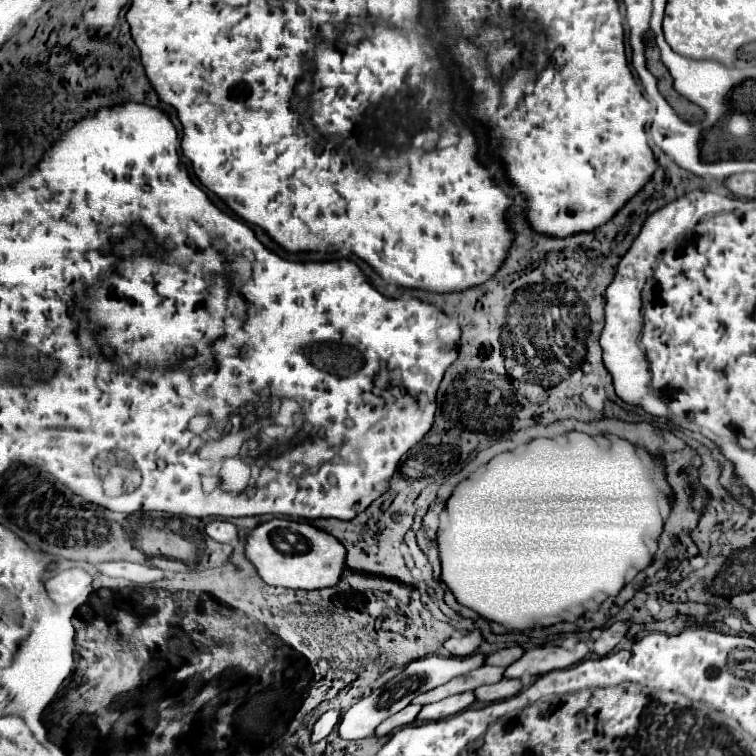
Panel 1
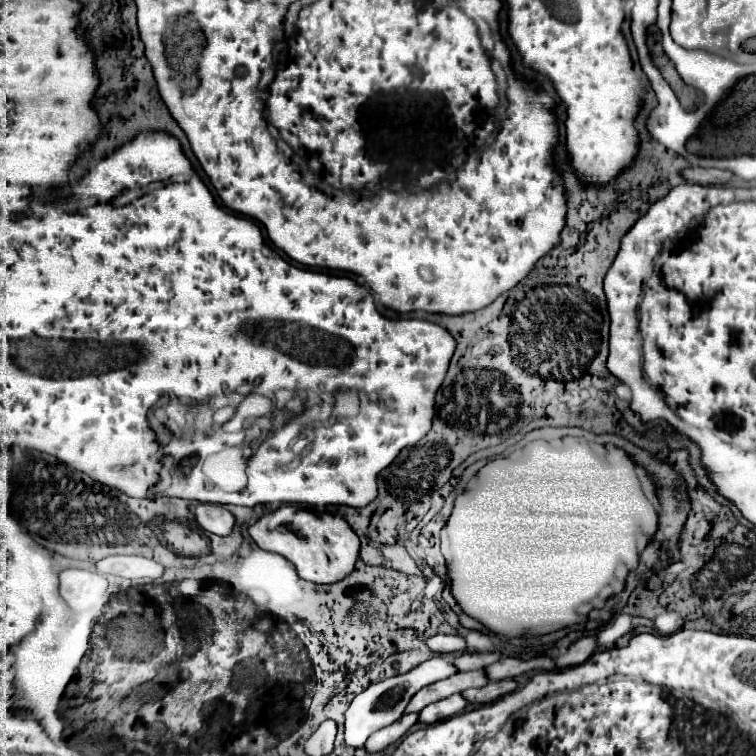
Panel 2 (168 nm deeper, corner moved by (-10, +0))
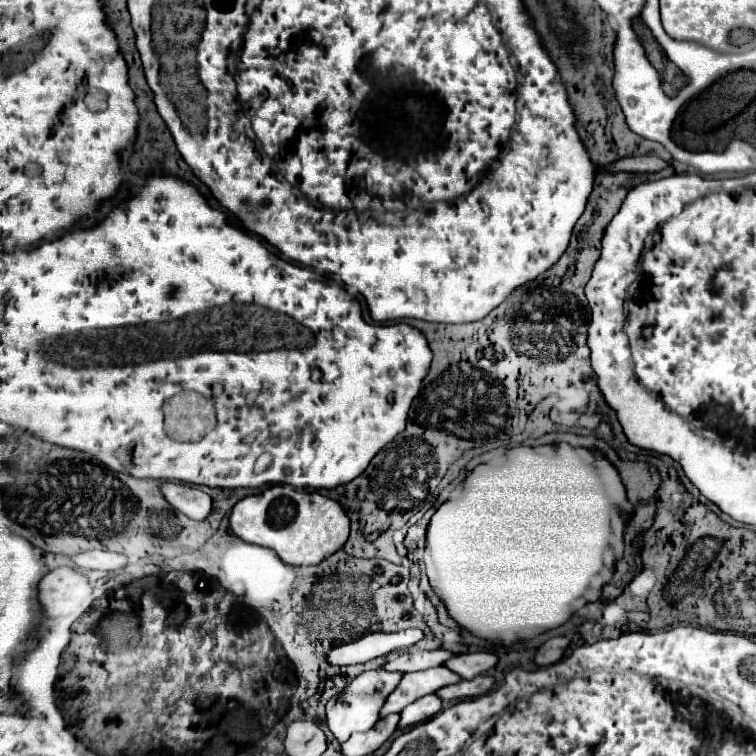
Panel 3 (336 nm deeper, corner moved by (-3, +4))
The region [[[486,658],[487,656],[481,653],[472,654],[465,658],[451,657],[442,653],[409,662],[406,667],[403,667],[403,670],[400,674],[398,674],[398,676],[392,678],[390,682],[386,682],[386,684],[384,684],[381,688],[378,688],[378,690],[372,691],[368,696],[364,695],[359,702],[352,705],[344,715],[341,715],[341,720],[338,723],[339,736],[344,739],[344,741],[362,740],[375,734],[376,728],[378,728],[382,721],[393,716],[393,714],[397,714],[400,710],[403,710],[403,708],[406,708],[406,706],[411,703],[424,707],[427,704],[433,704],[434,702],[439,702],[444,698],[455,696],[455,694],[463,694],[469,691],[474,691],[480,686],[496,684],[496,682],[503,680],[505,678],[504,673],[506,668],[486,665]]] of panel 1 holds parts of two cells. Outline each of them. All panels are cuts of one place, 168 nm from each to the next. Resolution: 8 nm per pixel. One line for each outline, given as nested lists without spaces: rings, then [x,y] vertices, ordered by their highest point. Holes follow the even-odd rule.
[[[476,653],[465,658],[451,657],[447,654],[431,655],[409,662],[403,670],[384,686],[374,690],[368,696],[364,695],[359,702],[350,707],[338,723],[339,736],[344,741],[362,740],[375,734],[376,728],[386,720],[386,718],[397,714],[403,708],[413,703],[414,698],[424,694],[433,688],[443,686],[445,682],[450,682],[453,678],[464,676],[472,670],[477,670],[486,665],[485,654]]]
[[[484,665],[482,668],[472,670],[468,674],[460,677],[453,678],[450,682],[445,682],[443,686],[433,688],[424,694],[416,696],[413,704],[426,706],[439,702],[444,698],[455,696],[455,694],[463,694],[469,691],[474,691],[480,686],[496,684],[505,678],[504,673],[506,668],[501,666]]]

